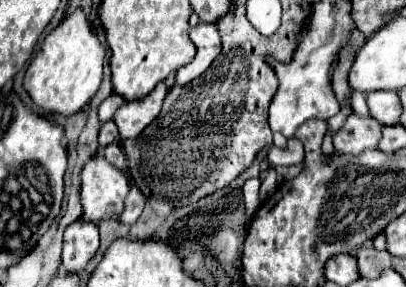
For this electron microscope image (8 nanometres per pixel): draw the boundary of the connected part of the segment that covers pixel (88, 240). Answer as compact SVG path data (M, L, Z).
M77 219L65 229L63 263L65 271L81 271L99 249L99 231L95 223Z

